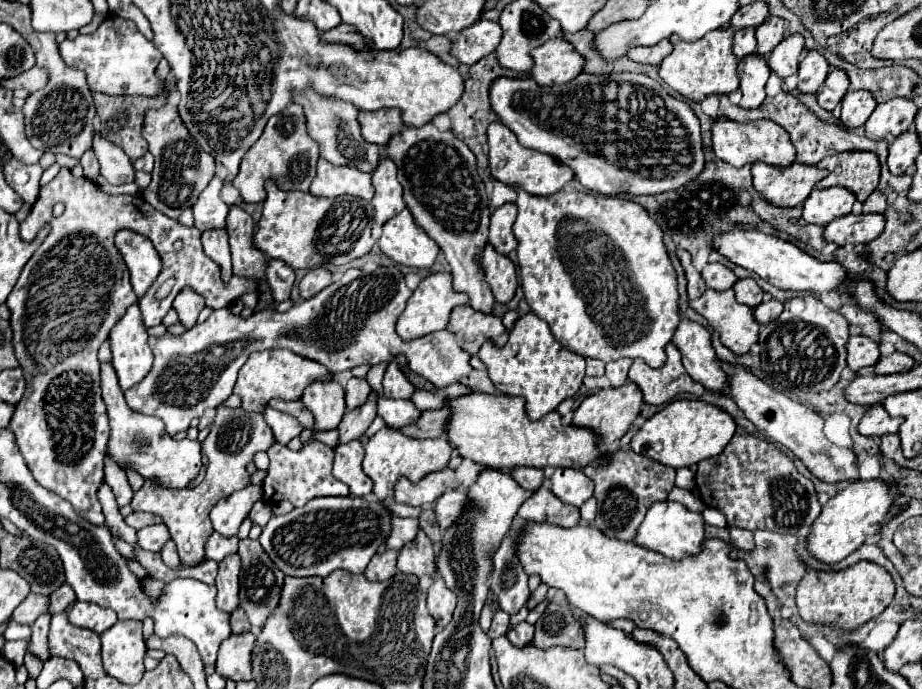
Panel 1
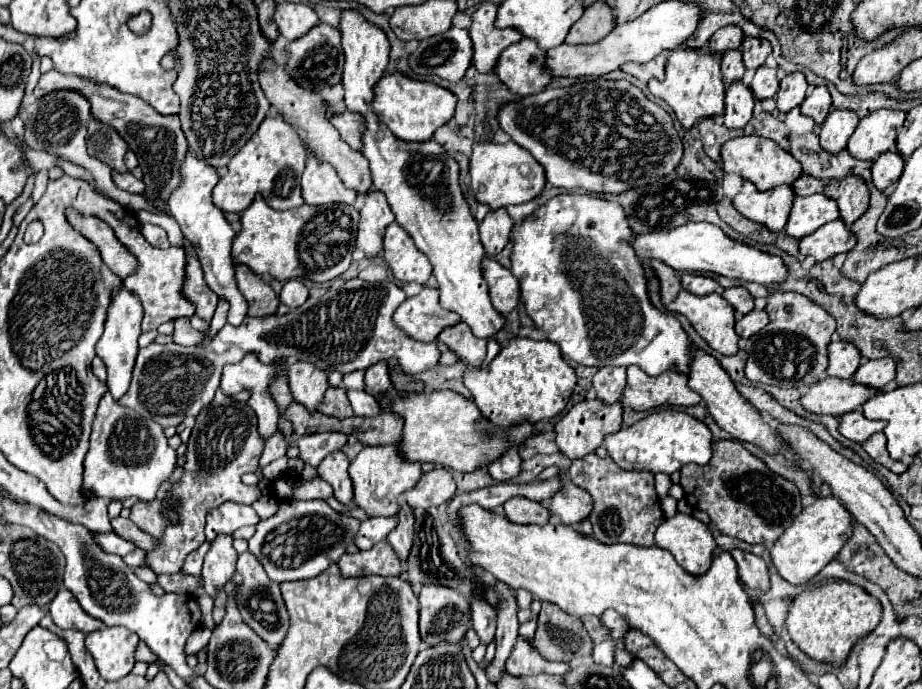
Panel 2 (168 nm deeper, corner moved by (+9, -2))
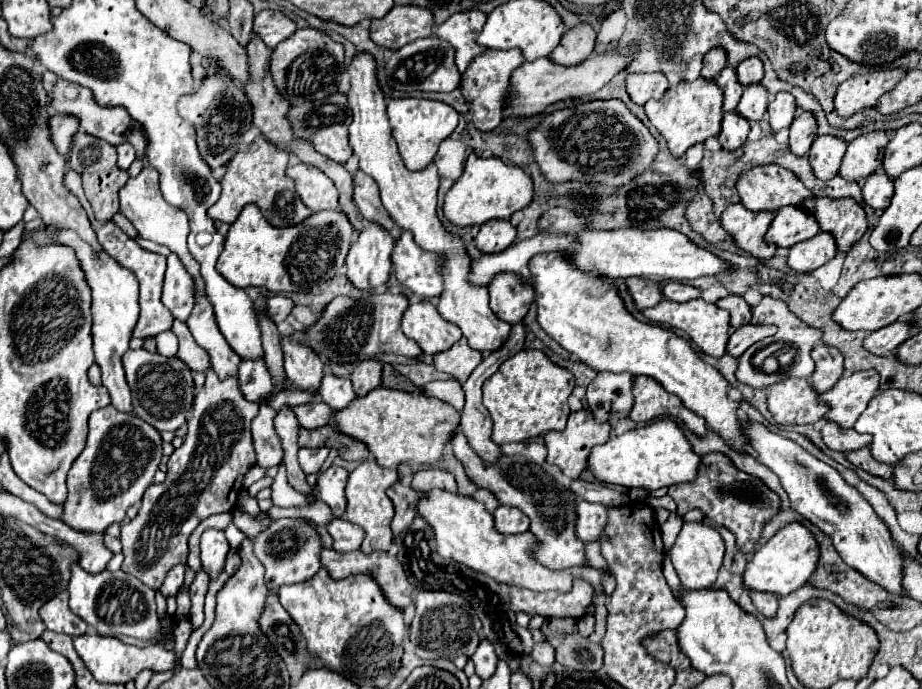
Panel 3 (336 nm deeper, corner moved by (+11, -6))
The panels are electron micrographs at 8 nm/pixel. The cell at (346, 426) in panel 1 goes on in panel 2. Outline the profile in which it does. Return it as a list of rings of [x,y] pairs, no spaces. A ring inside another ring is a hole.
[[[316,432],[298,438],[300,458],[310,466],[318,468],[318,464],[334,450],[340,450],[348,442],[348,434],[344,432]]]

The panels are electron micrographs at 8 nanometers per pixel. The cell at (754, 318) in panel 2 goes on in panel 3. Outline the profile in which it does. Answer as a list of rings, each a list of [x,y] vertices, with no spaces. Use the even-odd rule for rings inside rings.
[[[746,324],[738,330],[734,330],[728,338],[728,346],[726,346],[726,352],[734,358],[742,356],[752,344],[756,344],[758,340],[762,338],[768,338],[768,336],[774,336],[776,334],[776,328],[774,326],[752,326],[752,324]]]

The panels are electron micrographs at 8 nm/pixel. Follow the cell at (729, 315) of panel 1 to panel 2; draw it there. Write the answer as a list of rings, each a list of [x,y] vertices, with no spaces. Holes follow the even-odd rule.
[[[682,290],[678,298],[666,308],[686,316],[712,350],[728,356],[740,350],[740,336],[734,328],[734,308],[720,294],[714,292],[708,296],[696,296]]]

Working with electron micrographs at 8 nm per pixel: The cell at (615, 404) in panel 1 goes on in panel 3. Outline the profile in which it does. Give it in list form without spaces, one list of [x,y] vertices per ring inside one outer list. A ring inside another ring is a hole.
[[[588,410],[572,412],[568,424],[560,432],[548,432],[546,442],[546,462],[560,468],[568,478],[576,480],[586,468],[586,454],[592,446],[604,444],[610,438],[610,424],[596,422]]]

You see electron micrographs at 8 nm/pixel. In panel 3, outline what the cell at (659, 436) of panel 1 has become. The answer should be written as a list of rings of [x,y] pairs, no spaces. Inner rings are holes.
[[[668,418],[630,430],[622,436],[612,436],[606,444],[594,446],[588,456],[588,468],[596,480],[622,488],[646,488],[648,492],[694,480],[698,464],[700,456],[694,454],[682,428]]]

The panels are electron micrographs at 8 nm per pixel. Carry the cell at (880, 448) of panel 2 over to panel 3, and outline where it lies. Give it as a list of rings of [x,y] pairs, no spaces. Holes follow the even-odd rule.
[[[862,448],[862,450],[854,450],[846,454],[846,460],[852,462],[856,468],[866,470],[872,476],[878,478],[890,478],[890,466],[888,464],[880,464],[870,456],[870,448]]]

